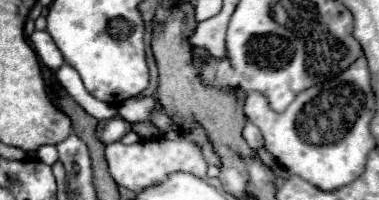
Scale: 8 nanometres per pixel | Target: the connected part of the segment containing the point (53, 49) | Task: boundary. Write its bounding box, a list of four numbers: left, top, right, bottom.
[30,31,64,69]

